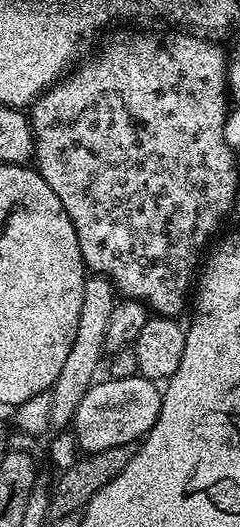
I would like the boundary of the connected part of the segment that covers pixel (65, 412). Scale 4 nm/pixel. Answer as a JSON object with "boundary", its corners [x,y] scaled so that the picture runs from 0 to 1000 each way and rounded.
{"boundary":[[[379,522],[346,535],[338,560],[338,598],[321,605],[321,636],[304,643],[304,658],[271,679],[271,696],[254,696],[254,712],[238,712],[213,732],[217,770],[204,795],[233,816],[263,818],[313,797],[313,782],[354,757],[367,738],[396,729],[413,700],[413,683],[438,677],[438,628],[454,620],[454,598],[471,598],[471,583],[488,569],[488,550],[446,526]]]}

